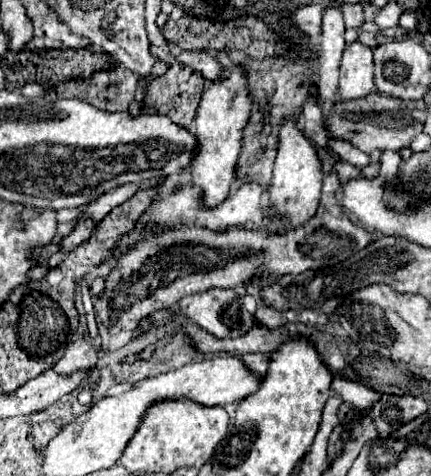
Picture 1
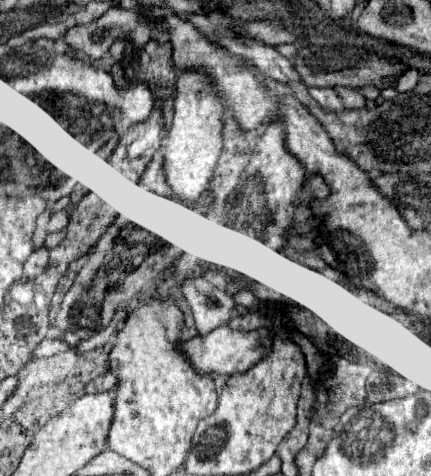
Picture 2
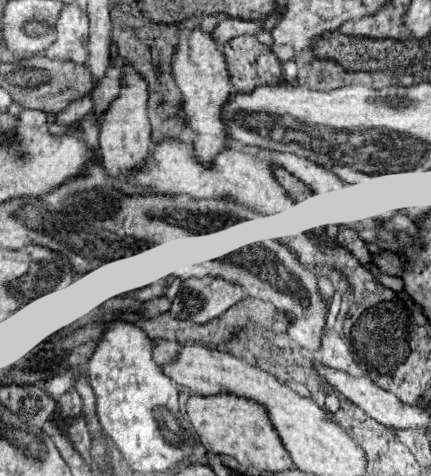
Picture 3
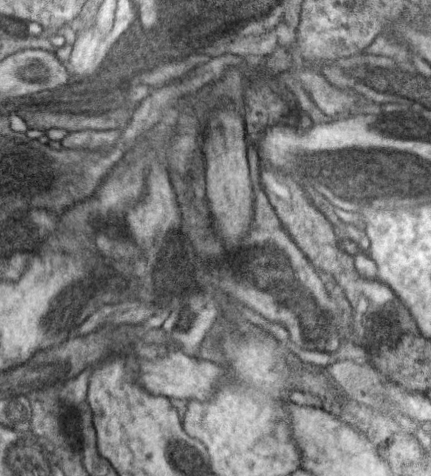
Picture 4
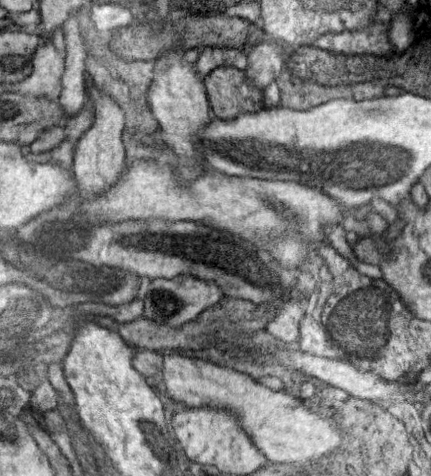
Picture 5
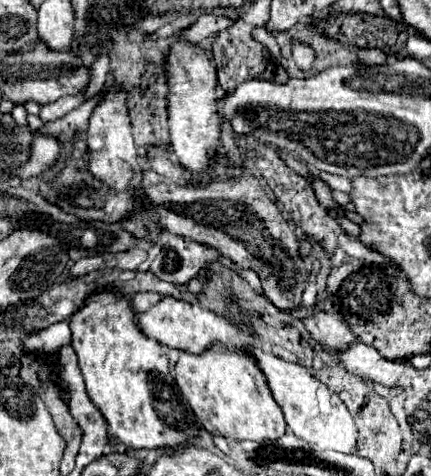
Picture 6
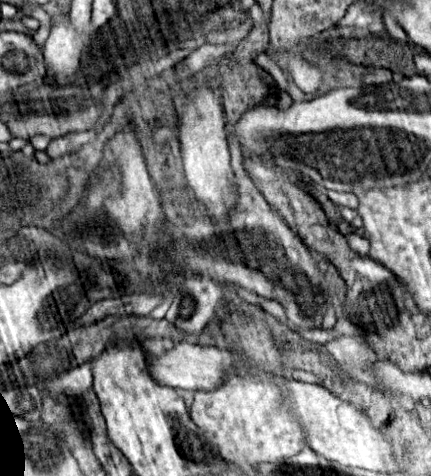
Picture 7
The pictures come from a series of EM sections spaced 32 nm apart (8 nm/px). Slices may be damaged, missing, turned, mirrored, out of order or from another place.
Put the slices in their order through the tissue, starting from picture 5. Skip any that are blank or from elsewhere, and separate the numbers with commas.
5, 3, 1, 6, 7, 4, 2

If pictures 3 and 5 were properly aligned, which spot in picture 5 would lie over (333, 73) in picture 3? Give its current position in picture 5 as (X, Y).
(315, 89)

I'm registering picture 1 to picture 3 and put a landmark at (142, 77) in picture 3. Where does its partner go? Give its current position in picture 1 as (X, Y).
(284, 115)

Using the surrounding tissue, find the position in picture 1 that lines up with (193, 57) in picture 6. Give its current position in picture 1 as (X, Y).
(219, 98)

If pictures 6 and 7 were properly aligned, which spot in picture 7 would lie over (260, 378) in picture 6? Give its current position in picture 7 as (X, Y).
(276, 401)

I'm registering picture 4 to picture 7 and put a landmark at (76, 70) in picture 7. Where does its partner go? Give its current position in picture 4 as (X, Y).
(97, 77)

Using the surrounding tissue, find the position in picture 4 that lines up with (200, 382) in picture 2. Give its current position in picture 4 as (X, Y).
(200, 403)

